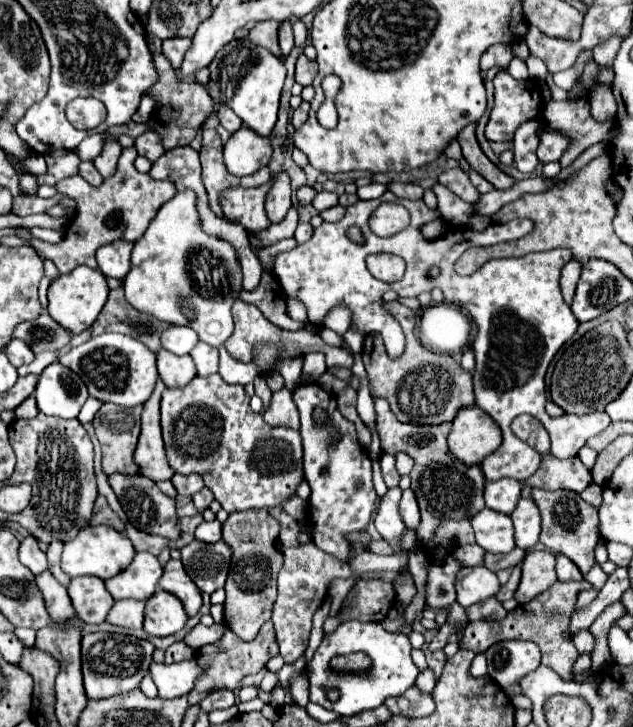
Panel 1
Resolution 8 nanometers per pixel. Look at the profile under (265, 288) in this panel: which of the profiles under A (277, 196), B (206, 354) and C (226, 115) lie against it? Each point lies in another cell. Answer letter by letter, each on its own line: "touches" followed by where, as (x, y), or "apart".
A: apart
B: apart
C: apart

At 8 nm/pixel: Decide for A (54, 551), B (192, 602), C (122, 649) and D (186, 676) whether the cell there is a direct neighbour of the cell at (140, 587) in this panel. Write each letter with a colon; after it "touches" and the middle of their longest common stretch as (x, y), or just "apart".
A: apart
B: touches (161, 577)
C: apart
D: apart

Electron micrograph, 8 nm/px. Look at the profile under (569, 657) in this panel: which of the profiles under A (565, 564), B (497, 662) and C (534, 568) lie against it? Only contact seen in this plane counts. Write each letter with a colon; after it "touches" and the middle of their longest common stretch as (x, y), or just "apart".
A: touches (568, 581)
B: touches (518, 639)
C: touches (538, 594)

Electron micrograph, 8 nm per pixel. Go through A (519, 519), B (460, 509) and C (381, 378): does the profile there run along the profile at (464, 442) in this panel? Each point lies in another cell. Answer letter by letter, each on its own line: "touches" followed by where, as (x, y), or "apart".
A: apart
B: touches (455, 455)
C: touches (460, 409)

